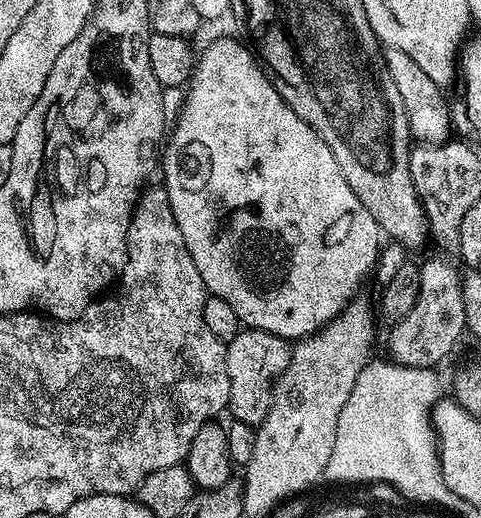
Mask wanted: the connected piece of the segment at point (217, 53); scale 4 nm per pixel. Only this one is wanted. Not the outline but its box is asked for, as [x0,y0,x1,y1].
[160,39,380,341]

